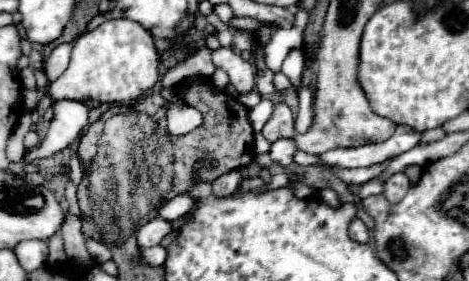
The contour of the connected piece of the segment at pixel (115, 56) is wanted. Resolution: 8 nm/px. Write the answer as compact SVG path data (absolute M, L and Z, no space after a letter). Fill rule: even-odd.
M117 18L117 20L107 20L101 26L97 26L91 32L81 34L73 42L73 52L71 52L71 62L69 68L47 86L47 96L53 100L97 100L97 102L133 102L141 98L147 90L151 90L159 82L159 54L153 44L153 36L137 22L127 20L127 18Z

